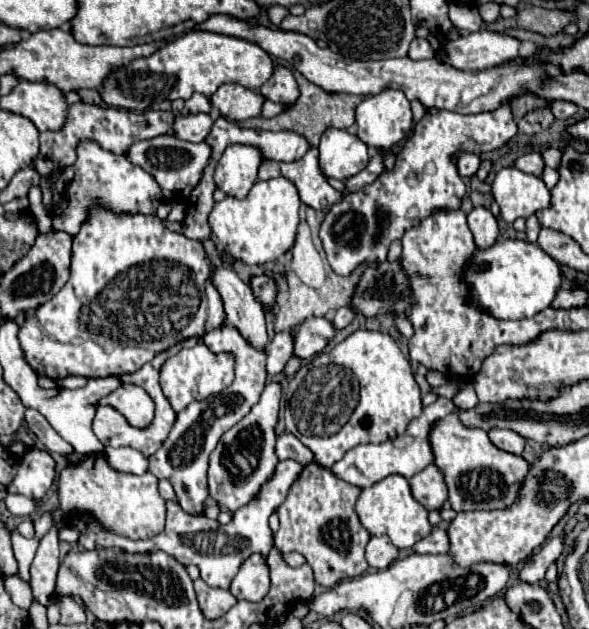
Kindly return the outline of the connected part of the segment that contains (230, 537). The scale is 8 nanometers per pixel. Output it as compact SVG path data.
M281 460L275 466L273 478L269 478L269 482L265 482L265 486L261 486L261 494L257 494L257 498L253 498L253 502L249 502L249 506L241 506L241 510L235 510L233 520L229 524L219 524L217 520L207 518L205 514L185 514L181 510L181 506L177 506L177 502L167 502L167 524L165 530L149 540L131 540L131 538L121 538L117 534L111 532L101 532L99 522L91 516L91 514L81 514L75 518L67 520L69 528L77 528L81 530L81 538L79 544L85 550L93 550L97 546L101 548L121 548L125 552L155 552L155 550L163 550L171 556L175 556L181 564L197 564L201 570L203 580L213 586L213 588L223 588L229 590L233 576L237 574L241 562L259 552L263 556L269 554L271 546L273 546L273 536L269 530L269 516L279 508L279 504L285 500L287 490L291 488L291 484L299 478L303 466L299 462L293 460Z

